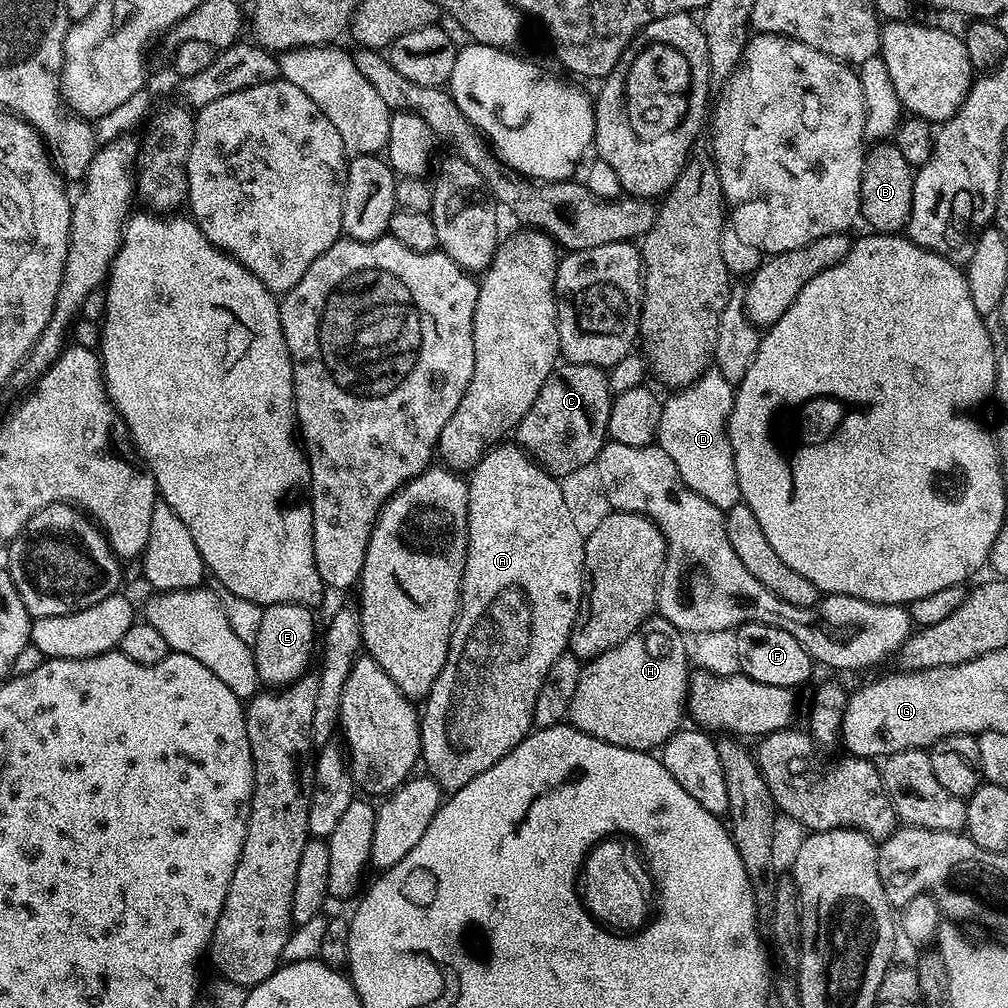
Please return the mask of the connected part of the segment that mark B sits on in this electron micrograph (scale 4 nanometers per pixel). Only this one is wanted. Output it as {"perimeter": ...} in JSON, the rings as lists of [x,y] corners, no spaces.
{"perimeter":[[[880,142],[867,149],[860,183],[860,215],[873,233],[900,234],[907,229],[914,186],[914,165],[902,158],[895,142]]]}

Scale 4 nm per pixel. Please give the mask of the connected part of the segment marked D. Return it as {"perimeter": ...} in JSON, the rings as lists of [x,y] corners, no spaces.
{"perimeter":[[[709,370],[696,379],[694,384],[688,385],[683,390],[671,393],[669,400],[663,401],[660,409],[660,421],[656,431],[656,440],[666,454],[670,454],[670,462],[678,466],[678,474],[694,494],[702,494],[706,502],[714,507],[727,510],[735,504],[741,503],[740,487],[738,486],[738,474],[734,466],[734,454],[728,441],[728,416],[732,412],[732,401],[734,399],[734,386],[722,378],[722,374],[715,370]]]}

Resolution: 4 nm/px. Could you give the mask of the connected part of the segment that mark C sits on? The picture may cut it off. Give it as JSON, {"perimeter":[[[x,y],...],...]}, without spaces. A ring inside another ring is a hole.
{"perimeter":[[[557,363],[542,382],[534,406],[526,410],[514,430],[514,440],[537,464],[557,478],[593,463],[609,439],[608,423],[614,393],[608,388],[608,373],[585,364]]]}

